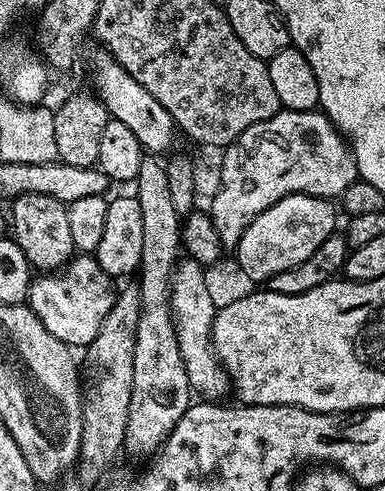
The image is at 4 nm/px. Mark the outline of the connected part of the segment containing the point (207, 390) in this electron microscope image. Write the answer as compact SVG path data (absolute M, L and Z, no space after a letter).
M185 259L178 264L169 290L169 311L173 315L173 324L177 326L179 349L187 368L190 390L196 396L203 396L200 398L204 400L217 401L227 391L230 392L231 382L213 349L213 320L218 308L211 303L204 275L205 269L197 261Z

